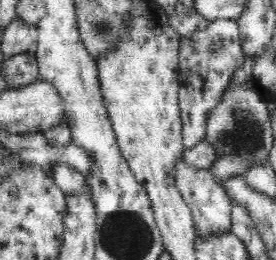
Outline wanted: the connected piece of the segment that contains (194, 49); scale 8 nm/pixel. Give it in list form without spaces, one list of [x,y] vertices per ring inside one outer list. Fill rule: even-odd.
[[[214,19],[208,27],[194,33],[190,39],[179,39],[179,107],[182,120],[182,138],[185,151],[205,140],[209,112],[222,100],[231,78],[244,64],[245,55],[240,41],[236,19]]]

